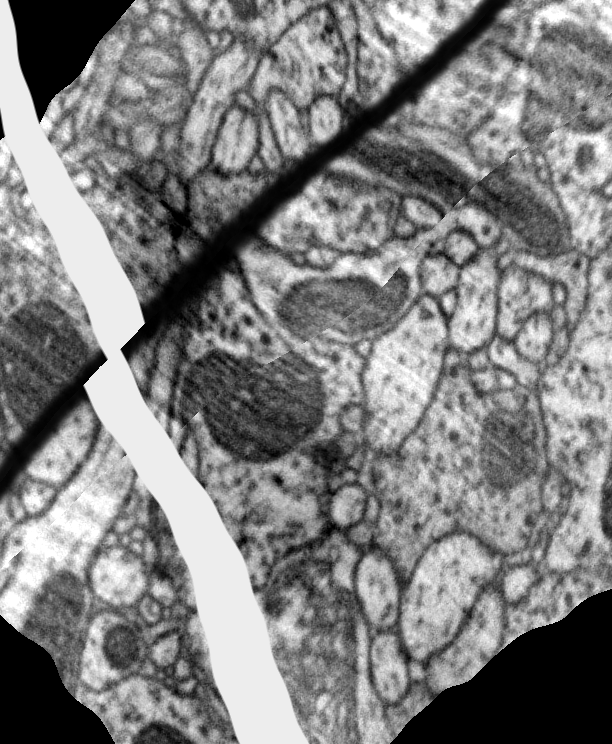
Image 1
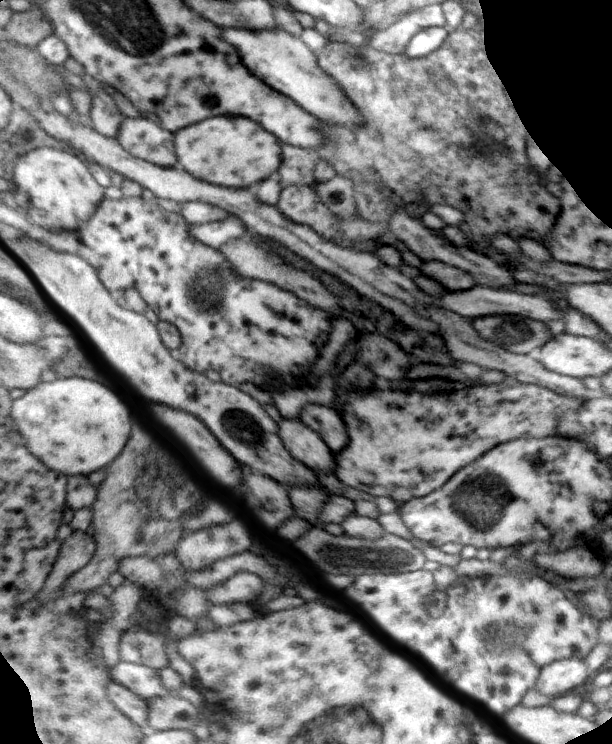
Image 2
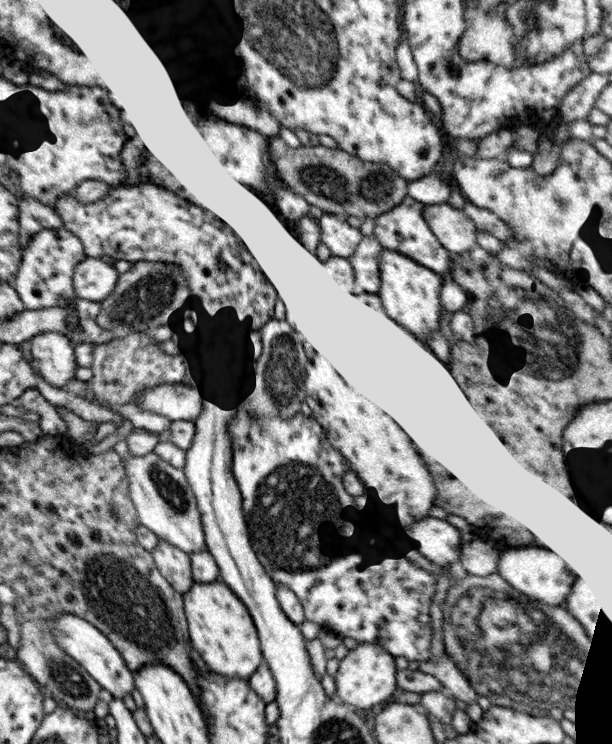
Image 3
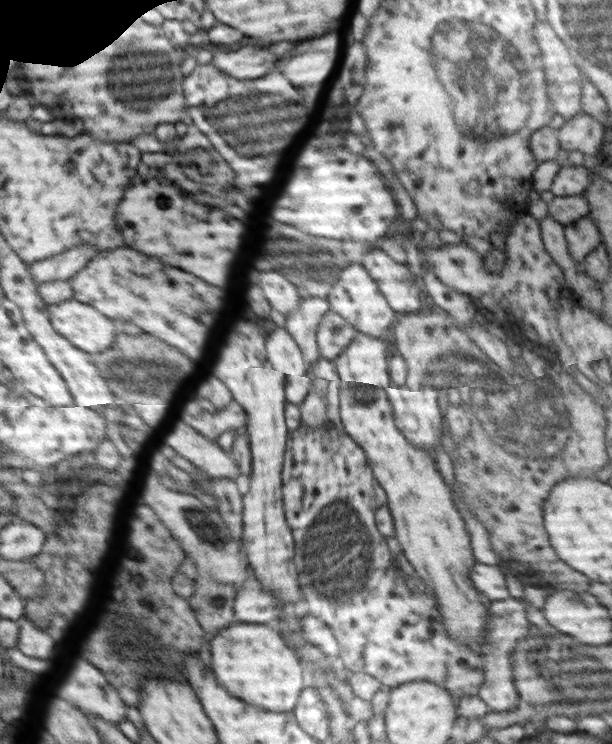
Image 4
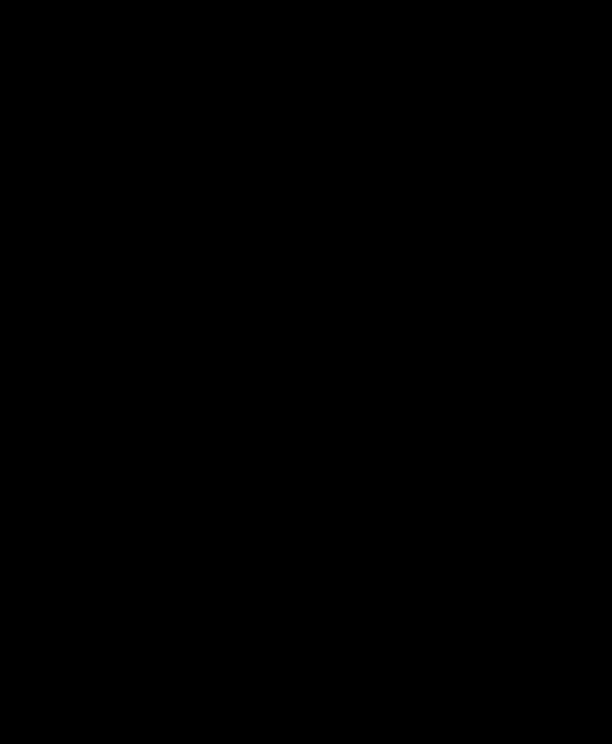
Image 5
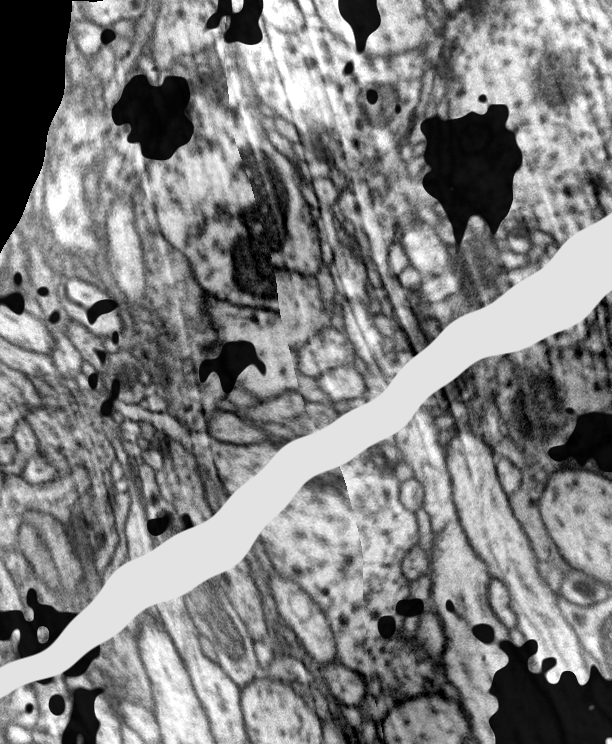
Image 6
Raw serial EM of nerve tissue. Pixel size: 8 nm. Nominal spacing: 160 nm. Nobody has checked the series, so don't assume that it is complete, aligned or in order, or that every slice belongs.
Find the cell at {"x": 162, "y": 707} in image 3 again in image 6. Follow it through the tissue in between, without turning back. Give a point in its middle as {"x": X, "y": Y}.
{"x": 188, "y": 741}

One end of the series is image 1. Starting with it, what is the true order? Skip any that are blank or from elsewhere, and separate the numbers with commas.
1, 3, 4, 2, 6

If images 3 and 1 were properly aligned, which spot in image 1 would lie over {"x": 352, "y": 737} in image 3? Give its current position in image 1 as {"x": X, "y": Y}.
{"x": 74, "y": 604}

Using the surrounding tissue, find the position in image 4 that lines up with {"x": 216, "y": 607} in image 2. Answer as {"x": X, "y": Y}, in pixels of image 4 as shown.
{"x": 487, "y": 277}

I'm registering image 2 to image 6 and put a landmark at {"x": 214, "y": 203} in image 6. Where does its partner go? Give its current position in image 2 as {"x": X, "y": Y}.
{"x": 548, "y": 490}

